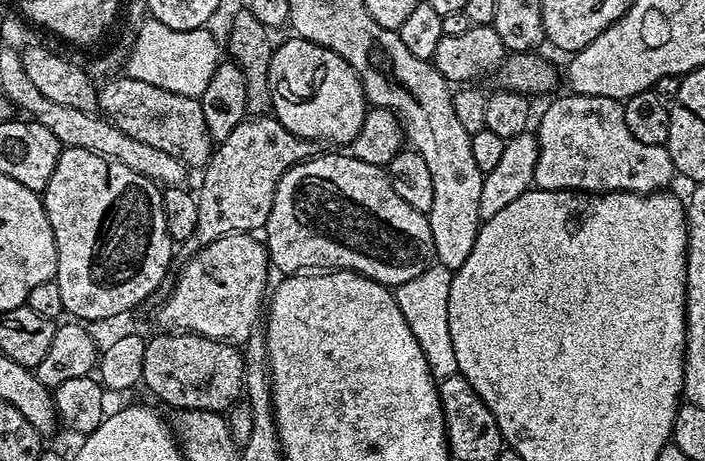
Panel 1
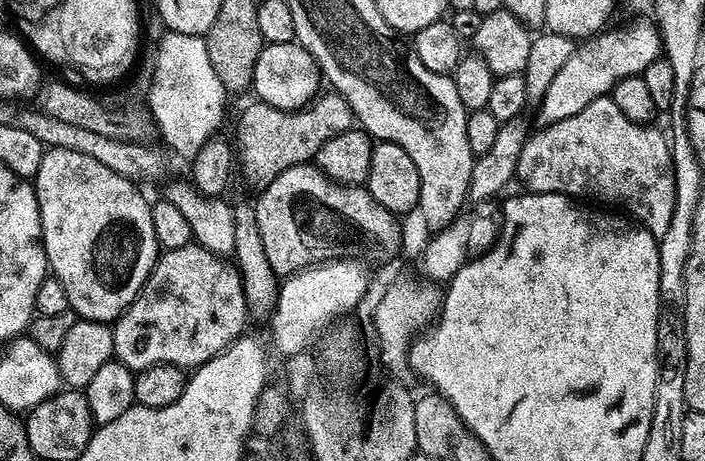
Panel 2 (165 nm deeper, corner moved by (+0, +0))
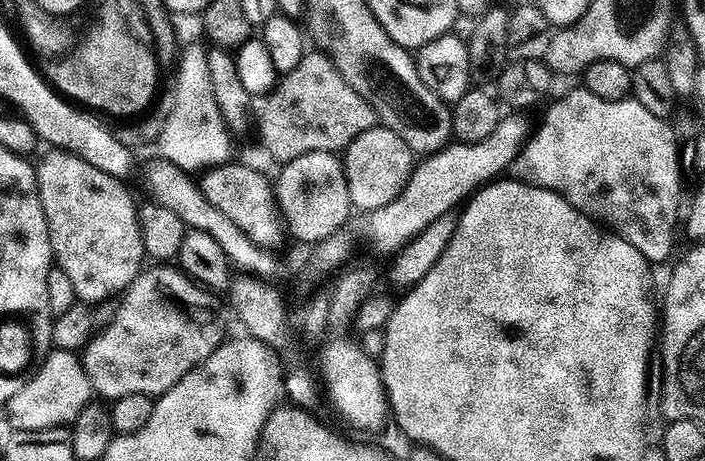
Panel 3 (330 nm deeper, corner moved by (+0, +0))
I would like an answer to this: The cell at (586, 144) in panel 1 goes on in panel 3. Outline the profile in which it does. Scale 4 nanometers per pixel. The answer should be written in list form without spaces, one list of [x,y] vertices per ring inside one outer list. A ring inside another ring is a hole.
[[[576,86],[576,88],[570,89],[561,100],[556,100],[549,106],[544,121],[537,128],[535,125],[534,131],[524,144],[523,150],[514,158],[510,172],[515,179],[522,181],[524,184],[533,184],[536,188],[545,188],[562,198],[566,198],[566,202],[570,202],[570,206],[577,208],[583,216],[590,217],[591,220],[595,220],[603,227],[615,232],[617,236],[622,237],[626,242],[630,242],[630,246],[634,246],[634,250],[638,250],[648,259],[649,265],[656,266],[656,264],[662,263],[672,252],[672,239],[676,236],[676,215],[679,212],[681,215],[682,212],[682,204],[680,208],[682,152],[679,147],[676,149],[676,140],[678,141],[678,136],[673,125],[668,120],[650,114],[650,110],[646,110],[646,106],[642,106],[637,100],[629,98],[618,102],[606,102],[606,98],[598,98],[595,94],[590,94],[590,90],[586,90],[582,86]]]

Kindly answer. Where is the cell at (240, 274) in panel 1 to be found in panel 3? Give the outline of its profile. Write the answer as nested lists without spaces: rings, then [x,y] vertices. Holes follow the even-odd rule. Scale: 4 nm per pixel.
[[[148,267],[124,289],[111,320],[82,349],[84,373],[92,391],[97,397],[105,396],[100,398],[108,402],[126,394],[159,398],[191,368],[197,368],[214,347],[208,333],[213,293],[179,267]]]

